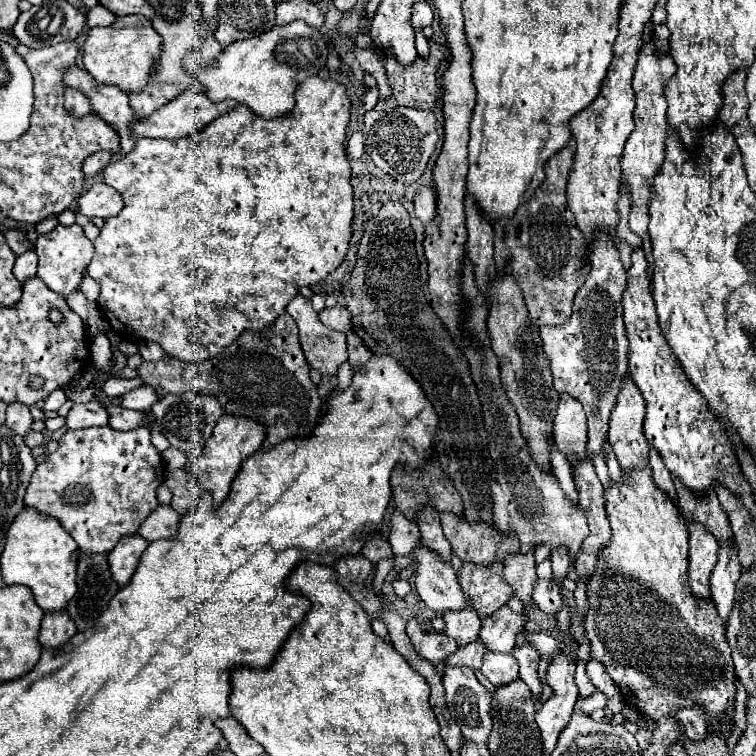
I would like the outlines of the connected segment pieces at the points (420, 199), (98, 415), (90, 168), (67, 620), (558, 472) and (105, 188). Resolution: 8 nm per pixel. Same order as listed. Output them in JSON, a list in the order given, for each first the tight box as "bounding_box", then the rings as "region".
[{"bounding_box":[414,185,438,225],"region":[[[432,185],[420,187],[420,191],[414,195],[414,213],[424,225],[428,225],[436,217],[436,201],[438,195]]]},{"bounding_box":[66,399,108,429],"region":[[[96,399],[82,403],[82,405],[72,405],[68,417],[66,417],[66,425],[70,429],[84,429],[84,427],[104,427],[108,425],[108,411],[104,409],[104,405]]]},{"bounding_box":[82,151,112,177],"region":[[[108,151],[94,153],[92,157],[88,157],[88,159],[84,161],[84,167],[82,167],[84,175],[86,175],[86,177],[90,177],[90,175],[98,175],[98,173],[110,163],[110,159],[112,159],[112,155],[110,155]]]},{"bounding_box":[40,611,78,649],"region":[[[66,611],[46,613],[42,619],[42,631],[40,631],[40,645],[48,649],[62,647],[74,633],[78,631],[76,623]]]},{"bounding_box":[550,449,578,503],"region":[[[552,449],[552,451],[550,451],[550,463],[552,463],[552,469],[554,469],[554,477],[556,477],[558,483],[560,483],[560,489],[566,493],[566,497],[568,497],[572,503],[578,503],[576,485],[574,485],[574,479],[572,479],[572,471],[570,471],[568,459],[566,459],[558,449]]]},{"bounding_box":[78,181,124,219],"region":[[[102,181],[92,185],[88,189],[88,193],[84,193],[80,197],[78,205],[80,205],[82,215],[86,215],[86,217],[102,217],[102,219],[114,217],[124,209],[122,195],[116,189],[112,189],[110,185],[102,183]]]}]

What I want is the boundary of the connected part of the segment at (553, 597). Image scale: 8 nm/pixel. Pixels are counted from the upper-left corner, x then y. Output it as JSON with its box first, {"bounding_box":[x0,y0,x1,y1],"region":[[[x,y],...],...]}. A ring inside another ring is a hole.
{"bounding_box":[534,579,564,619],"region":[[[540,579],[536,583],[534,601],[536,601],[538,609],[544,615],[548,615],[550,619],[556,619],[556,613],[564,607],[562,595],[560,595],[560,587],[554,581],[548,581],[548,579]]]}

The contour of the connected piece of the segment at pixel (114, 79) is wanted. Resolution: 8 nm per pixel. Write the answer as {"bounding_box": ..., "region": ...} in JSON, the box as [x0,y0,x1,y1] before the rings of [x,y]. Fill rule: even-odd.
{"bounding_box":[82,15,162,91],"region":[[[126,15],[126,17],[116,17],[116,21],[108,27],[92,27],[82,51],[84,51],[84,67],[98,83],[116,85],[124,91],[140,91],[152,81],[150,75],[154,73],[162,55],[162,37],[156,33],[156,29],[152,29],[152,21],[148,21],[146,17]]]}

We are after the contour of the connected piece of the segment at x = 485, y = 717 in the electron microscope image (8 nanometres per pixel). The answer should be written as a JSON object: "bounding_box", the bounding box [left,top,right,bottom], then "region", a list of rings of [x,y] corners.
{"bounding_box":[442,667,492,743],"region":[[[446,667],[444,677],[442,677],[444,689],[446,689],[446,703],[450,709],[452,719],[460,725],[462,735],[472,741],[472,743],[486,743],[490,733],[492,733],[492,717],[490,717],[490,705],[492,705],[492,695],[490,691],[476,679],[472,669],[458,669],[458,667]]]}

